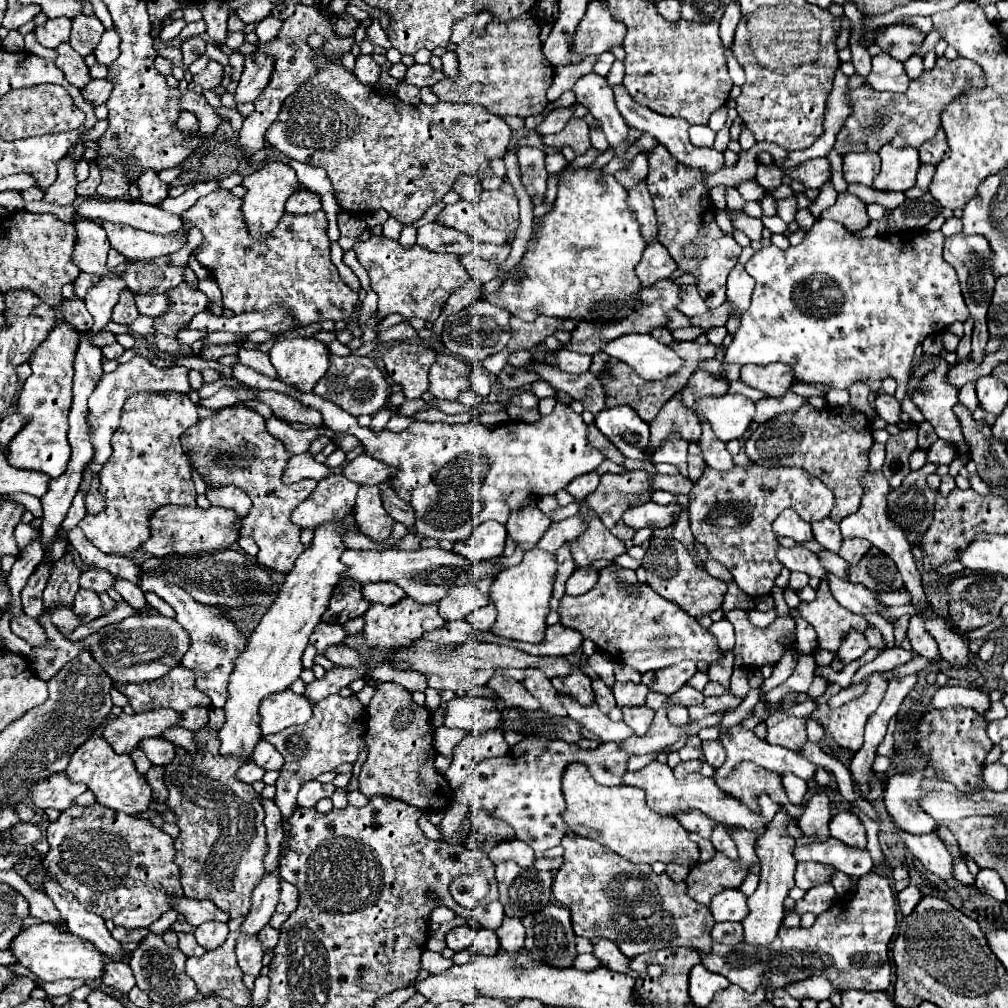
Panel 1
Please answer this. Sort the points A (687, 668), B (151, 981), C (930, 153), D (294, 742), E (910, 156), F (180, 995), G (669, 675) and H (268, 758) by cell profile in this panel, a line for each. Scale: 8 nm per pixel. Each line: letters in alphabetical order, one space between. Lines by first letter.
A G
B F
C
D
E
H

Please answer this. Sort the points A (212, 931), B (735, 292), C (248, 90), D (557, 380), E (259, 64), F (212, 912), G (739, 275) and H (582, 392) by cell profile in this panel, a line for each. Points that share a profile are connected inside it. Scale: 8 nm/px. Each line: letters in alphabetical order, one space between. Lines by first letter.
A
B G
C E
D H
F

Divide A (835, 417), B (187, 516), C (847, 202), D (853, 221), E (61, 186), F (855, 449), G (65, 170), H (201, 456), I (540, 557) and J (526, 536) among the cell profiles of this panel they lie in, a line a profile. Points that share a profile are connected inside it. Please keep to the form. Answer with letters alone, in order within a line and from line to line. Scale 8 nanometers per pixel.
A F
B
C D
E G
H
I
J

